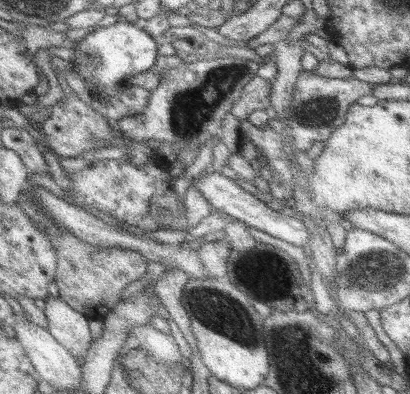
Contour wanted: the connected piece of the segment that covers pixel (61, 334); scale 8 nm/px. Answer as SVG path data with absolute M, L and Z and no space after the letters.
M49 294L45 298L47 330L60 344L64 345L78 362L82 363L93 343L89 329L89 318L74 310L60 297Z

